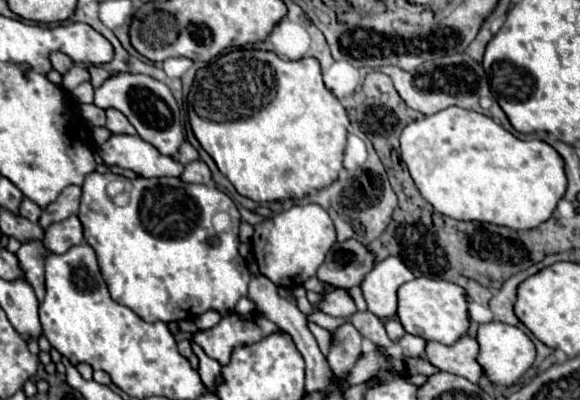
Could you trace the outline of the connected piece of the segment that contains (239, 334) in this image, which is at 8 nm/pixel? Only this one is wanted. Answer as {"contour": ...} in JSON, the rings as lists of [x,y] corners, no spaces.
{"contour":[[[253,311],[249,315],[227,315],[213,329],[195,331],[191,339],[211,359],[227,365],[229,353],[233,353],[237,345],[253,345],[253,341],[261,341],[261,337],[269,337],[269,333],[281,333],[281,329]]]}

